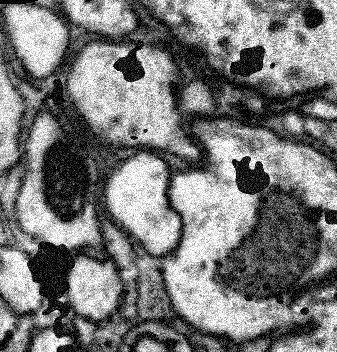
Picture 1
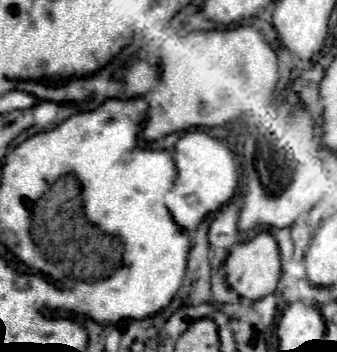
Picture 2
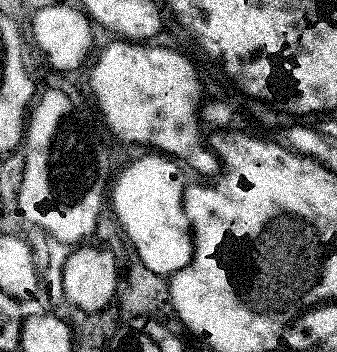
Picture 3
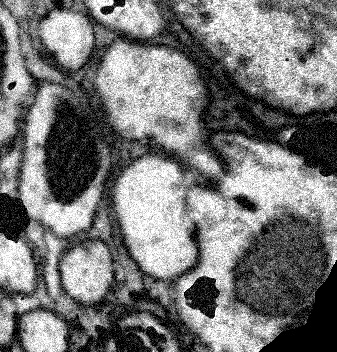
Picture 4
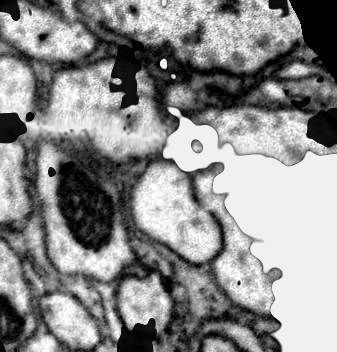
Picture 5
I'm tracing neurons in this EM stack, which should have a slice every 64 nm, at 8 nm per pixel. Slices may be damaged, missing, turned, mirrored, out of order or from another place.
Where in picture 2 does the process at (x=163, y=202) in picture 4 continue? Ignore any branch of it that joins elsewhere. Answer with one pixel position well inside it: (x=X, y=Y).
(x=205, y=175)

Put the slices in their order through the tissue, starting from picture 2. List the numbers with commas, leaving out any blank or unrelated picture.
2, 1, 5, 3, 4

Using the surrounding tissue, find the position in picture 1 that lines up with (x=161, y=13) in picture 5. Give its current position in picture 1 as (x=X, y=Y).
(x=210, y=15)

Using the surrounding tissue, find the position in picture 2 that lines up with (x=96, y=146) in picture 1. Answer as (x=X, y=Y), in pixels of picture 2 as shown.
(x=244, y=118)

